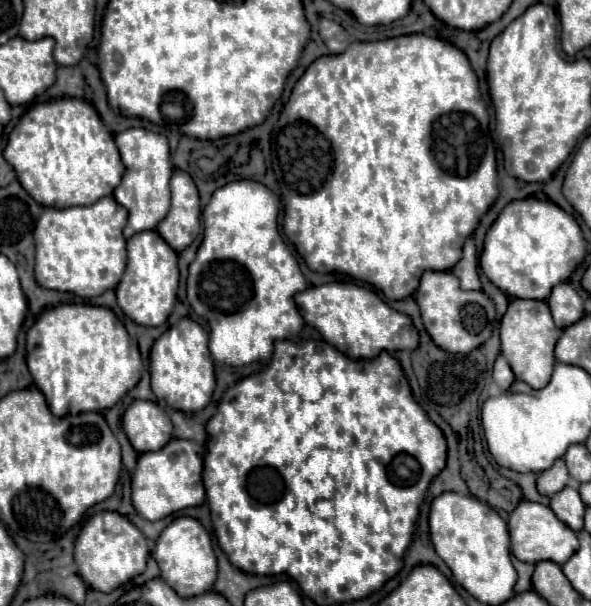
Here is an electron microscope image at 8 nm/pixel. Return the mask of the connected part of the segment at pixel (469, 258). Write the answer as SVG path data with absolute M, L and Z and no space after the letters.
M472 238L464 244L464 256L462 260L452 268L452 272L460 278L460 286L464 290L480 290L480 276L478 276L478 252Z

